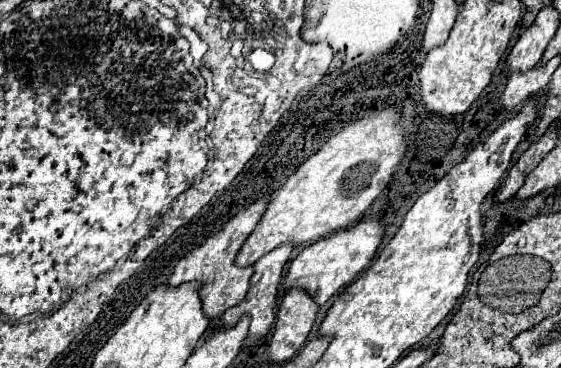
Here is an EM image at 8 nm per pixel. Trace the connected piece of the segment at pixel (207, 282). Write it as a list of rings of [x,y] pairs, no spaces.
[[[267,197],[259,199],[257,203],[249,205],[247,209],[239,211],[227,225],[225,229],[221,229],[217,235],[209,237],[201,247],[193,249],[191,253],[187,253],[183,259],[179,259],[179,263],[175,265],[173,275],[169,277],[167,285],[169,287],[177,287],[181,283],[189,283],[189,281],[197,281],[201,283],[201,303],[203,303],[203,315],[209,321],[217,321],[227,309],[235,307],[237,303],[241,303],[247,295],[249,289],[249,277],[253,273],[253,267],[235,267],[233,259],[237,255],[237,249],[245,243],[245,239],[251,235],[251,231],[255,229],[255,225],[259,223],[261,215],[265,213],[267,207]]]

